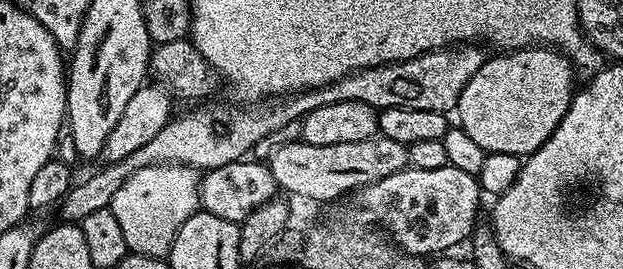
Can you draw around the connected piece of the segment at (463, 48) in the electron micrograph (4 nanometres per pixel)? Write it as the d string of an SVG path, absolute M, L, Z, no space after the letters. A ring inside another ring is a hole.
M458 43L456 45L446 45L443 49L432 49L430 53L424 53L418 57L412 57L406 61L396 61L390 65L376 65L355 71L343 79L339 79L330 85L324 85L318 89L304 89L302 93L287 93L276 97L262 97L252 103L241 103L245 105L207 105L200 104L193 107L190 113L185 113L182 117L177 115L170 116L168 123L155 135L155 139L150 139L146 145L139 147L139 151L134 151L132 155L127 155L127 159L112 161L104 164L103 169L99 170L94 177L89 177L86 181L78 180L70 186L65 197L59 203L61 209L60 220L65 223L80 223L87 219L94 211L103 211L112 206L115 199L115 191L123 187L123 183L135 171L143 167L152 165L187 165L190 169L198 171L208 171L215 167L223 167L232 161L242 160L252 150L259 139L271 135L271 131L279 131L279 127L287 127L287 123L301 121L311 111L318 107L328 107L331 103L343 103L344 101L358 101L367 103L378 111L390 109L391 107L411 107L411 111L439 111L449 115L454 112L459 103L459 95L463 95L463 87L471 83L471 75L483 67L487 60L487 53L480 44L477 43Z

